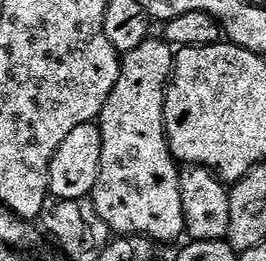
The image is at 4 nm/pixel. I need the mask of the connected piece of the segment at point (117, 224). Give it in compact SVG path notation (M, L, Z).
M163 40L143 42L134 48L134 52L123 55L118 84L114 84L114 92L110 92L98 119L102 132L102 164L98 172L98 184L90 195L98 216L106 220L109 231L120 236L150 238L156 244L185 237L181 167L173 158L168 137L164 134L164 96L172 80L173 65L173 47Z

